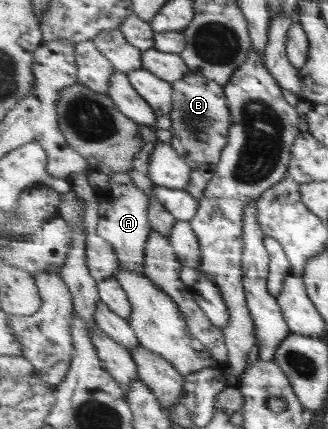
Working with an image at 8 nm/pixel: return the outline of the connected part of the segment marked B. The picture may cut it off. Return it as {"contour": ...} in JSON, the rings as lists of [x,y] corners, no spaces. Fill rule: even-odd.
{"contour":[[[188,73],[187,79],[175,84],[175,110],[171,112],[171,117],[174,120],[171,144],[192,166],[195,174],[187,191],[201,203],[218,171],[224,149],[230,143],[233,120],[225,86],[202,73]]]}

